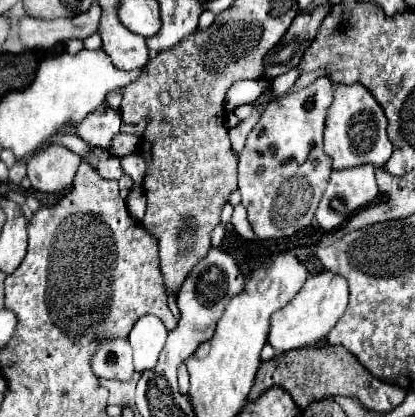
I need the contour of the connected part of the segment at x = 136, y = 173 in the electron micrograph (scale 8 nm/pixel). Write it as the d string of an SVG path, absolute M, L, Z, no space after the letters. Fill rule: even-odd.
M135 152L135 154L129 154L129 156L121 156L119 162L121 162L123 172L133 178L133 186L141 186L143 176L145 176L145 170L147 170L145 160Z

